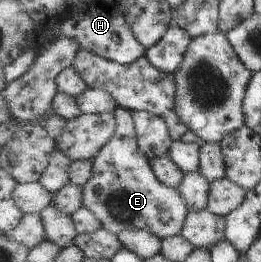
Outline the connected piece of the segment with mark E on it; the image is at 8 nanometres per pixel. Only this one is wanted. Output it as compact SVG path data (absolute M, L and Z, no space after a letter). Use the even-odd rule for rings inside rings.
M118 106L114 113L117 115L118 121L116 134L112 141L94 159L95 175L84 187L85 207L98 215L99 219L103 221L104 229L109 229L111 233L118 236L121 231L128 230L129 227L152 231L163 239L181 235L189 217L188 202L184 199L180 190L160 180L153 169L152 160L141 151L134 113L121 106Z

